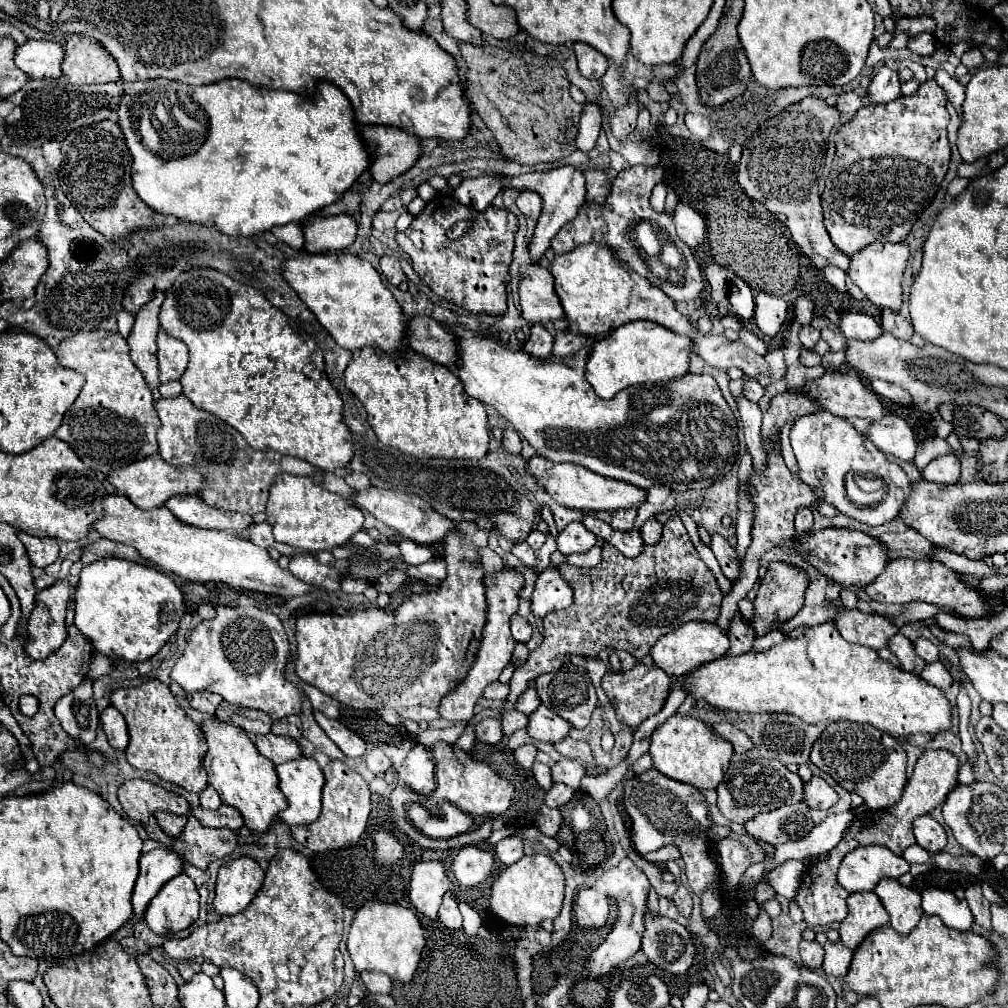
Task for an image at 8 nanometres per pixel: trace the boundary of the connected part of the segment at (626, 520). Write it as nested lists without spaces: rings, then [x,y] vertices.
[[[618,509],[614,513],[606,513],[606,511],[600,511],[596,515],[598,519],[606,521],[610,527],[614,529],[620,529],[620,531],[628,531],[632,529],[632,523],[636,519],[636,509]]]

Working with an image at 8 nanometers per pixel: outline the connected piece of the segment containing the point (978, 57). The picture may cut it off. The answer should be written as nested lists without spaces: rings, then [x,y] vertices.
[[[968,49],[960,59],[962,59],[962,65],[966,65],[968,69],[980,67],[984,63],[984,55],[980,49]]]

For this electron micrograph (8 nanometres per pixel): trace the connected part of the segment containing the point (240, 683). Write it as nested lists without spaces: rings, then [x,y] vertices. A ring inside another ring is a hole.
[[[216,607],[216,617],[210,621],[202,621],[188,637],[186,649],[182,657],[172,667],[172,681],[178,683],[184,693],[196,693],[196,691],[210,691],[224,697],[224,701],[232,705],[240,705],[246,709],[258,709],[266,711],[272,721],[278,721],[288,715],[300,713],[300,695],[298,689],[288,683],[284,669],[290,655],[290,646],[282,621],[272,613],[258,607]]]

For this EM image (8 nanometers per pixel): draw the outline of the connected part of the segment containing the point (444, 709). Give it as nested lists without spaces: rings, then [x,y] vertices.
[[[504,569],[502,573],[498,573],[496,577],[486,577],[486,601],[488,601],[488,619],[486,619],[486,627],[484,627],[484,635],[482,635],[482,643],[480,643],[480,649],[476,653],[476,659],[474,659],[474,665],[472,669],[468,671],[468,675],[464,677],[464,681],[454,689],[450,691],[442,701],[440,701],[440,707],[438,707],[438,713],[442,719],[448,719],[448,721],[454,721],[454,723],[468,723],[472,717],[474,717],[474,705],[482,693],[482,689],[494,681],[498,681],[500,673],[510,665],[512,661],[512,651],[514,651],[514,645],[516,641],[512,639],[510,635],[510,627],[508,627],[508,621],[510,617],[516,613],[518,609],[518,591],[522,589],[522,575],[510,571],[510,569]]]

